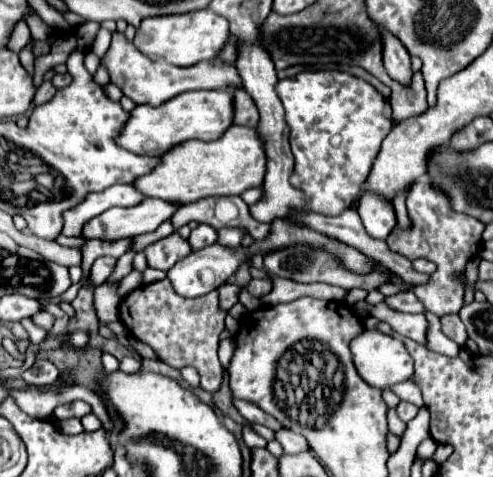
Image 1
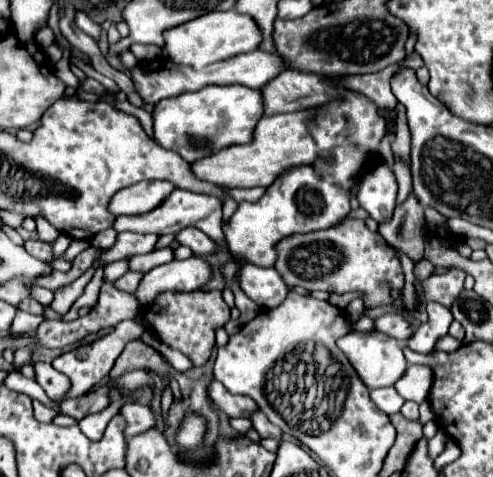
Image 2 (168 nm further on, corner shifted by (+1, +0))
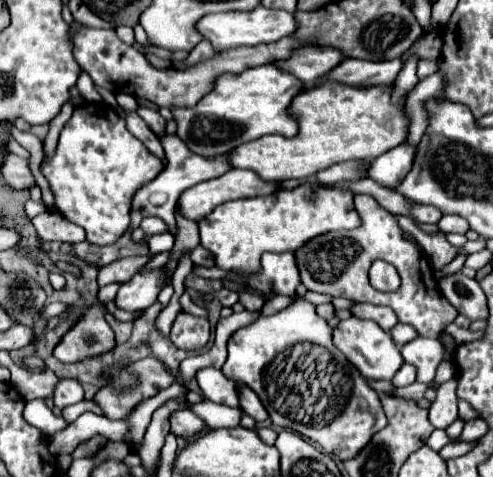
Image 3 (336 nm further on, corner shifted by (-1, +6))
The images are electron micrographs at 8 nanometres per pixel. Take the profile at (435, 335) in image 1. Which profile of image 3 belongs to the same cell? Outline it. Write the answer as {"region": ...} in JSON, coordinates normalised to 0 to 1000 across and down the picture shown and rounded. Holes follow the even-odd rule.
{"region":[[[809,677],[805,681],[805,690],[797,690],[793,694],[793,702],[797,702],[797,715],[801,715],[801,723],[805,727],[817,727],[817,723],[826,723],[830,715],[838,715],[838,711],[846,711],[846,690],[842,686],[834,686],[834,681],[822,681],[822,677]]]}

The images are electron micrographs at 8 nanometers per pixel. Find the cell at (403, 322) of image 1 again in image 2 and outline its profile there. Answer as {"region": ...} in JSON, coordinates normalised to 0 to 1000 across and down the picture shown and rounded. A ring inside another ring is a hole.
{"region":[[[781,656],[777,665],[761,669],[761,690],[777,694],[781,702],[805,711],[805,715],[822,715],[834,706],[838,686],[805,656]]]}

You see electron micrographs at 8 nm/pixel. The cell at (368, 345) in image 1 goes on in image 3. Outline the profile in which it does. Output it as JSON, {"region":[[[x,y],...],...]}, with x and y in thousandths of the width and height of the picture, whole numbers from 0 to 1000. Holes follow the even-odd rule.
{"region":[[[728,665],[692,673],[675,694],[675,719],[728,774],[728,782],[753,799],[793,799],[817,765],[817,748],[809,740],[809,727],[797,719],[793,698],[777,694],[761,673],[740,673]]]}

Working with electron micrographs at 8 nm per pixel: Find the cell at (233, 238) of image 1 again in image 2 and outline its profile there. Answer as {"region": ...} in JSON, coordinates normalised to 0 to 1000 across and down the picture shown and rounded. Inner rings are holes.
{"region":[[[355,396],[318,438],[294,451],[278,455],[237,455],[229,480],[237,488],[245,484],[274,484],[274,488],[314,488],[314,493],[355,493],[375,476],[400,476],[412,488],[420,488],[436,509],[456,518],[452,484],[448,484],[448,417],[412,409],[412,405],[387,405],[375,396]]]}

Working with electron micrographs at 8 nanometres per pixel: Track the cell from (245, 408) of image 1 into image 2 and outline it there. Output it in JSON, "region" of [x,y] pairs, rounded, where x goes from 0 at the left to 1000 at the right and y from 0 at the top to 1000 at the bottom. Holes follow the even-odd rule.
{"region":[[[444,799],[424,803],[420,828],[436,845],[436,853],[465,874],[505,874],[513,862],[521,862],[521,849],[509,832],[465,824]]]}

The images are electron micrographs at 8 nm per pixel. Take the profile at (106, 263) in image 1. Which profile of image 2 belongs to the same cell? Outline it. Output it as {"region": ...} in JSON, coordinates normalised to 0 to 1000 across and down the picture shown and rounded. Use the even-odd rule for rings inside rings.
{"region":[[[181,564],[176,572],[168,572],[156,589],[148,589],[148,593],[116,606],[116,610],[112,610],[112,627],[108,627],[108,635],[103,635],[103,648],[108,648],[116,660],[132,660],[132,656],[140,652],[140,644],[148,639],[148,631],[168,614],[168,606],[172,606],[172,597],[185,589],[185,581],[189,581],[189,564]]]}

